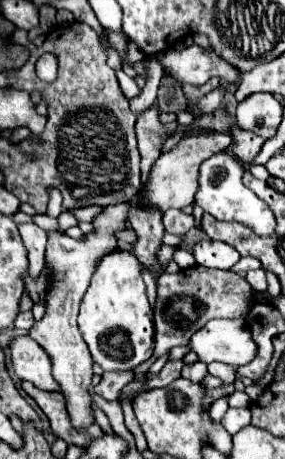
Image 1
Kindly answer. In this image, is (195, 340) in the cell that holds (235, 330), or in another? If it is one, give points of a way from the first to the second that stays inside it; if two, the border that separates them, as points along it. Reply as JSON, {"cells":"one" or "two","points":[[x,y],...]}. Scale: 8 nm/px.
{"cells":"one","points":[[215,338]]}

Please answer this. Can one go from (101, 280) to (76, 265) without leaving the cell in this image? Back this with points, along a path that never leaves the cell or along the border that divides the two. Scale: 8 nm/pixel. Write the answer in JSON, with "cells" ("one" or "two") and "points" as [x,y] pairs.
{"cells":"two","points":[[94,360],[91,358],[89,347],[86,345],[77,324],[79,308],[100,259],[118,248]]}

